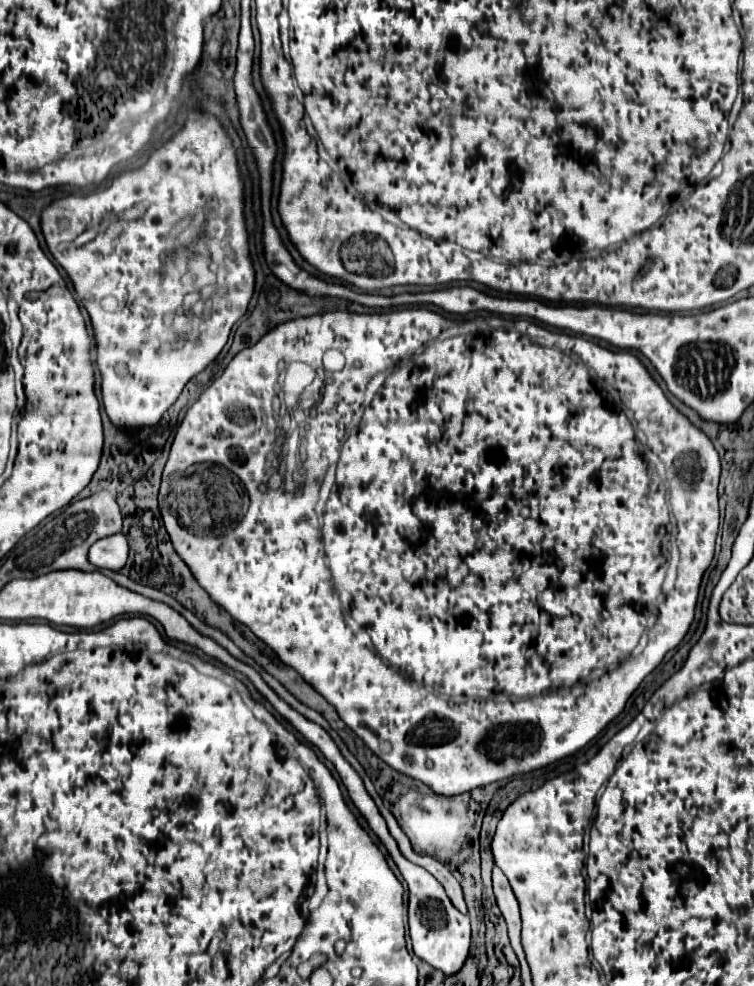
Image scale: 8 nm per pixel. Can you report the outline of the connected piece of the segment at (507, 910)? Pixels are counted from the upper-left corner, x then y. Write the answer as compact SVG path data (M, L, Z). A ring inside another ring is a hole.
M494 866L494 896L498 902L498 908L508 924L508 936L510 936L510 944L514 948L514 952L518 954L520 962L526 964L524 958L524 950L522 950L522 942L520 942L520 912L518 912L518 900L508 884L508 878L502 874L502 870L498 866Z

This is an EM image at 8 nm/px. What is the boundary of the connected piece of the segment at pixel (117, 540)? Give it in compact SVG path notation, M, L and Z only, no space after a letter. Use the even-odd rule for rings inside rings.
M112 534L94 542L88 550L88 560L96 568L120 570L128 560L128 542L124 534Z

